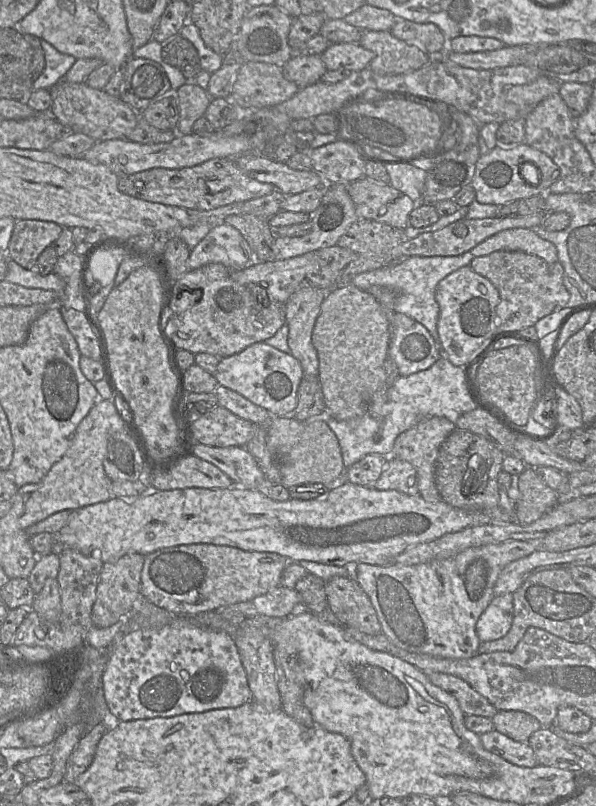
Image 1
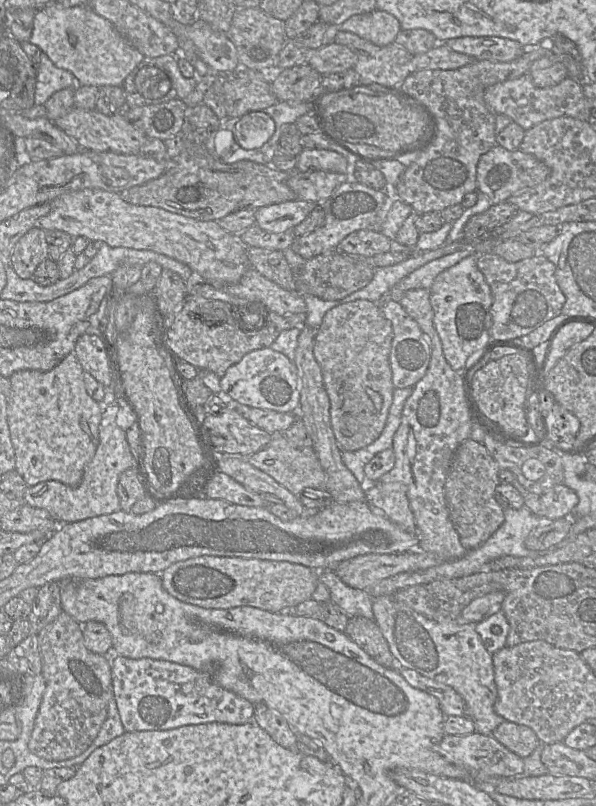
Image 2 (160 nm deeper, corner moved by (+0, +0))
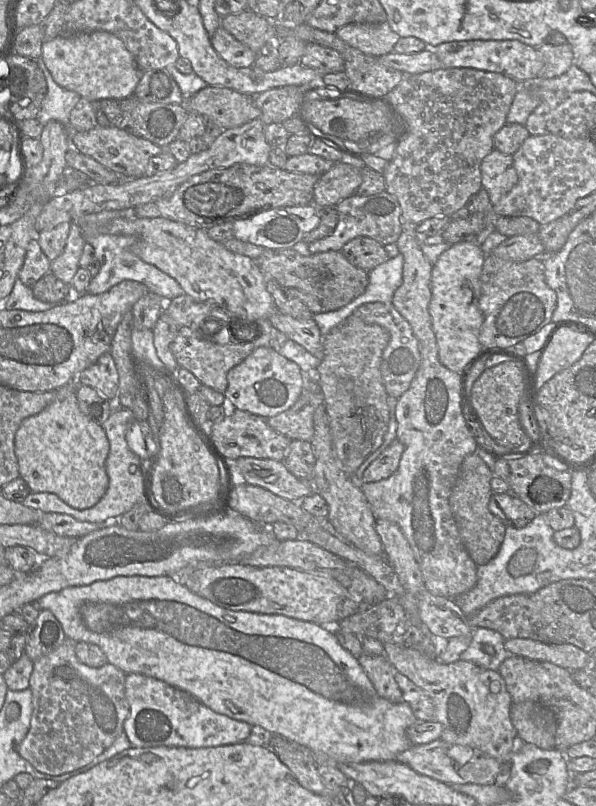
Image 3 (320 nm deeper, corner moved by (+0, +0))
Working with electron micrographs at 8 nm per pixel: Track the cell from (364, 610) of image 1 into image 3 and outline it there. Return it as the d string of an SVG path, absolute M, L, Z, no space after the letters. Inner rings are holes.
M363 653L358 658L377 693L391 701L403 701L403 695L394 677L394 667L386 655L369 655Z

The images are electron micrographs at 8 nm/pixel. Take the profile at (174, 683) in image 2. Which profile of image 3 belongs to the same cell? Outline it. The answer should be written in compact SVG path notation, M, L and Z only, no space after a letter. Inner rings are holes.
M126 674L125 697L129 703L129 715L124 721L124 732L136 748L231 745L248 741L253 731L250 724L217 713L191 694L142 674Z

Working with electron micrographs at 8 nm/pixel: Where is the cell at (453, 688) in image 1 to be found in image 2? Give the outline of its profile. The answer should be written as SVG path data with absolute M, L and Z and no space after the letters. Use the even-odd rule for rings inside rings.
M394 658L393 669L398 671L407 683L418 690L434 696L445 717L464 716L466 707L463 698L450 686L427 678L415 670L404 668Z

